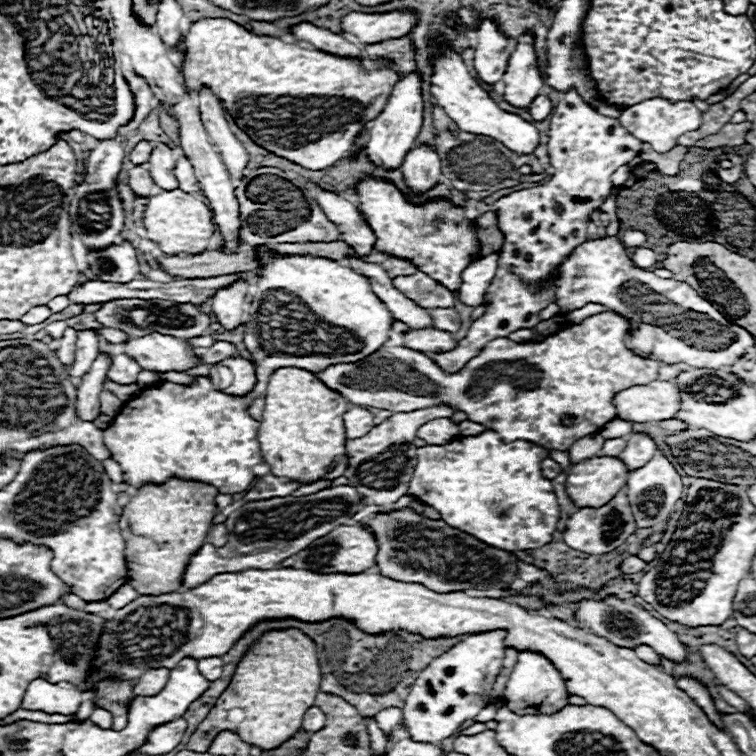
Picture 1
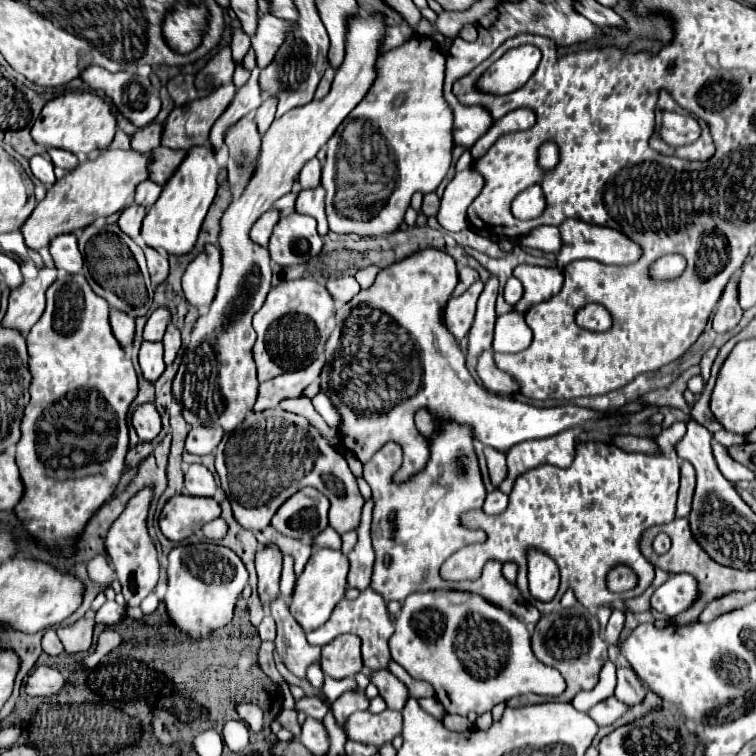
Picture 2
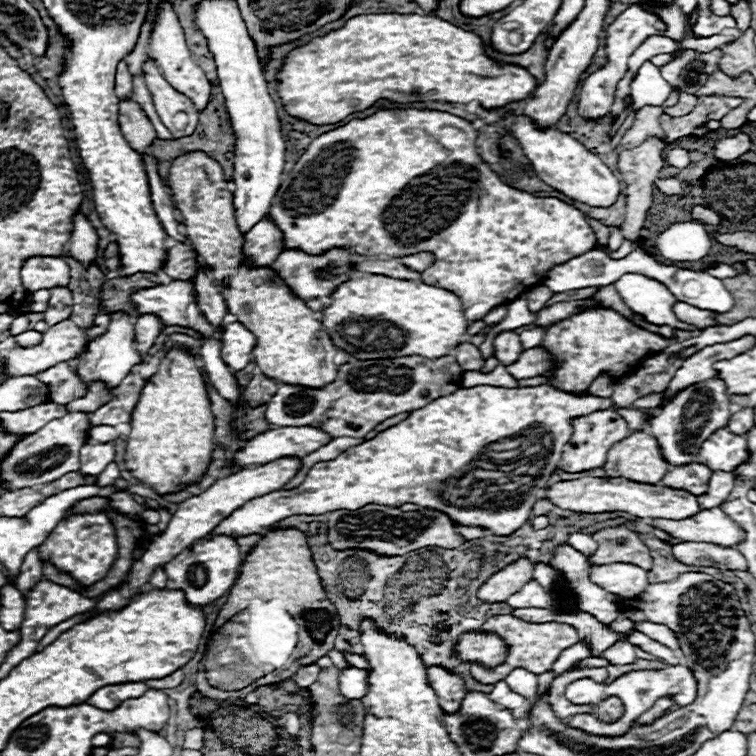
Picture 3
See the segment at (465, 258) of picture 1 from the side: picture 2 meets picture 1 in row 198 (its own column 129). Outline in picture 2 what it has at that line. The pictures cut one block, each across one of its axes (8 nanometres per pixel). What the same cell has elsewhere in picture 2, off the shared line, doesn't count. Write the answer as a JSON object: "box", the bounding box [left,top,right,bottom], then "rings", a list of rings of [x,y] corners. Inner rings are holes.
{"box":[14,270,138,558],"rings":[[[64,270],[58,274],[56,282],[48,288],[46,292],[46,310],[42,314],[42,318],[32,326],[32,330],[28,332],[28,352],[30,352],[30,370],[32,370],[32,386],[30,386],[30,404],[26,406],[26,412],[24,412],[24,420],[22,420],[22,438],[16,446],[16,464],[20,468],[20,476],[22,476],[22,482],[24,482],[24,494],[18,502],[18,506],[14,508],[14,514],[16,518],[22,522],[22,530],[40,546],[44,546],[46,550],[52,550],[54,556],[62,556],[62,558],[72,558],[78,548],[76,548],[76,542],[80,538],[80,534],[84,532],[86,524],[92,520],[92,516],[100,510],[100,506],[114,494],[122,474],[124,474],[124,458],[126,458],[126,452],[128,452],[128,444],[130,444],[130,438],[128,438],[128,422],[126,422],[126,416],[128,416],[128,410],[130,410],[130,404],[132,400],[136,398],[138,394],[138,378],[136,378],[136,370],[132,366],[132,360],[126,356],[126,352],[122,350],[122,346],[118,344],[118,340],[114,338],[112,330],[110,330],[110,306],[108,302],[104,302],[104,298],[100,298],[98,294],[92,294],[92,288],[88,286],[88,282],[84,282],[84,276],[82,274],[64,274]]]}

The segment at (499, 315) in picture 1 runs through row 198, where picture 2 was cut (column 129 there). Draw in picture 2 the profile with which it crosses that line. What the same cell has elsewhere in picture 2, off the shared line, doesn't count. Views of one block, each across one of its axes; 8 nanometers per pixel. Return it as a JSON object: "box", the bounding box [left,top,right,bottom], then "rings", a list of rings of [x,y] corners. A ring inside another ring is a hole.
{"box":[104,488,160,606],"rings":[[[142,488],[136,496],[132,496],[126,502],[124,512],[112,522],[112,526],[104,538],[106,552],[116,568],[118,580],[122,584],[122,594],[126,598],[126,606],[138,606],[158,584],[158,574],[160,574],[158,552],[156,552],[156,546],[146,528],[146,518],[148,518],[148,510],[152,504],[152,496],[154,496],[152,488]]]}

